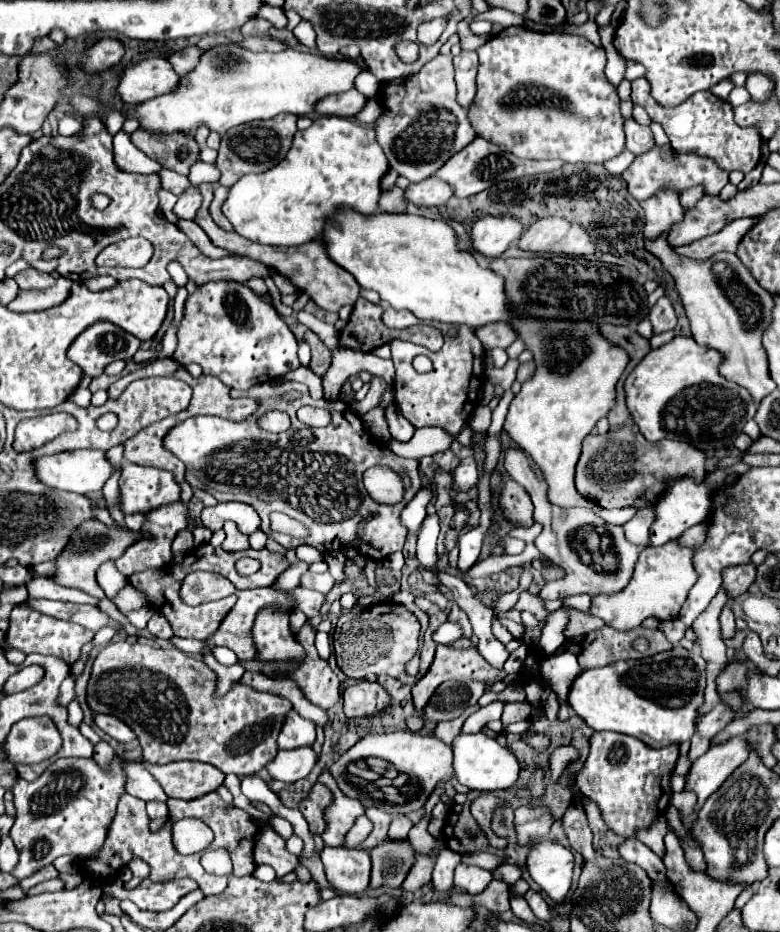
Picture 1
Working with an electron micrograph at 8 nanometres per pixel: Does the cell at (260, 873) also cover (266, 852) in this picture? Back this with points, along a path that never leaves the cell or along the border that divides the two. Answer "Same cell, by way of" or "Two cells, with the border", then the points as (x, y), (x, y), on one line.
Two cells, with the border (255, 864), (266, 864), (270, 865), (270, 867), (273, 867), (276, 874), (276, 880)

